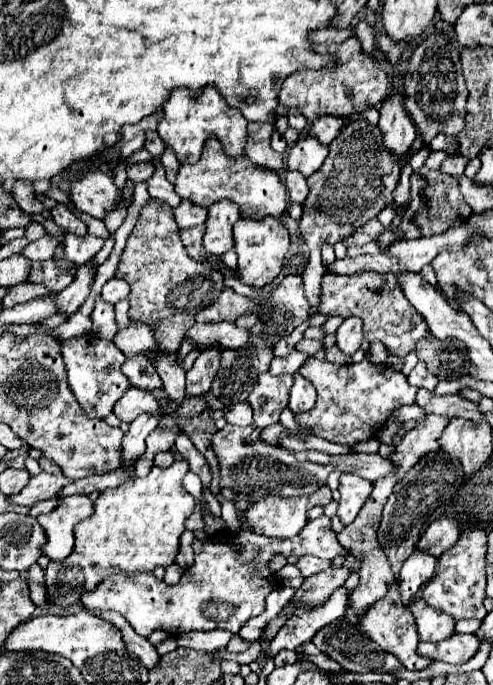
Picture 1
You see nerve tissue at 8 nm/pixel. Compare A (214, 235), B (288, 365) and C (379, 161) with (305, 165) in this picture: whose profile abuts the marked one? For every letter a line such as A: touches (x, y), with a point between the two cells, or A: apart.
A: apart
B: apart
C: touches (322, 163)

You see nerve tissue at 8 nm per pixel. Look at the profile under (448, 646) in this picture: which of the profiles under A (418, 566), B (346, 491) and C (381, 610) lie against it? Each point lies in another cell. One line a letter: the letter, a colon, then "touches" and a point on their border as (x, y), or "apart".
A: apart
B: apart
C: touches (420, 655)

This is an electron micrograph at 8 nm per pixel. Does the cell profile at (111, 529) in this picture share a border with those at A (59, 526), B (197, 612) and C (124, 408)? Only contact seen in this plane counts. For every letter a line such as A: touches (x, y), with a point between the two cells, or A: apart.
A: touches (74, 535)
B: touches (111, 574)
C: apart

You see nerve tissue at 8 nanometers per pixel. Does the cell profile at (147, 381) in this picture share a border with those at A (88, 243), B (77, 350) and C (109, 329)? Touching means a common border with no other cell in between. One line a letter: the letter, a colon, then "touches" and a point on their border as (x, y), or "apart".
A: apart
B: touches (123, 373)
C: apart

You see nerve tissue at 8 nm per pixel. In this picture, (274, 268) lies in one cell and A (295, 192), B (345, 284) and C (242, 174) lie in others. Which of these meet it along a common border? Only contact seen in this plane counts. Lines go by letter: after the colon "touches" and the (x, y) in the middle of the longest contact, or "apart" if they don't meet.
A: apart
B: apart
C: touches (263, 217)

